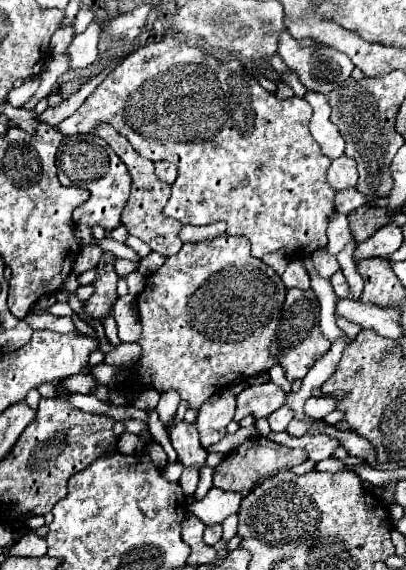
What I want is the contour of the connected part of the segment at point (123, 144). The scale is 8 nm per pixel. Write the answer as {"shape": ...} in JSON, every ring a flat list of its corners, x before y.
{"shape":[[100,125,96,129,96,135,102,137,110,147,112,151,124,161,124,165,128,167,128,173,132,175,132,193,130,193,130,199,122,211,122,225,128,229,130,235,142,239,146,245,150,245,152,251,164,255,164,257,170,257,170,255,176,255,182,247,182,241,178,237,178,231,182,227,180,221,174,221,170,217,166,217,162,213,162,207,166,205,168,197,170,197,170,185,164,183,164,181,158,181,156,173,154,173,154,163,140,157,134,147,120,135,116,133,110,125]]}

